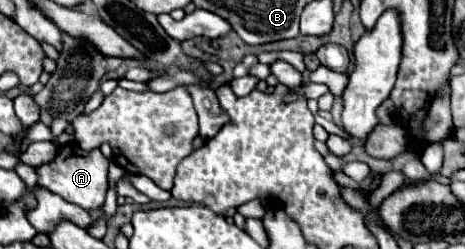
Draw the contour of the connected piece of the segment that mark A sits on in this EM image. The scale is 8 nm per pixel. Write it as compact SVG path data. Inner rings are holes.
M66 144L58 150L58 156L52 162L46 162L38 168L38 182L40 186L52 190L54 194L62 196L68 202L74 202L82 208L100 208L104 204L106 192L108 192L108 158L98 150L80 150L74 148L74 144Z

